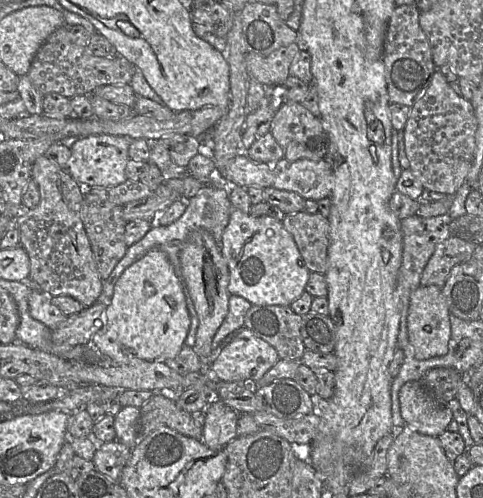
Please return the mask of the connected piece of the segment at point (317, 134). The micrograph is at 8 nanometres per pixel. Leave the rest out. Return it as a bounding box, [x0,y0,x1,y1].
[270,102,329,161]

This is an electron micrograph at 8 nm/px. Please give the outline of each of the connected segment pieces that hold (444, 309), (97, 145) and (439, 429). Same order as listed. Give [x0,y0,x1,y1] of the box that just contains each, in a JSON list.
[[407,285,451,359],[66,135,133,188],[399,381,453,437]]

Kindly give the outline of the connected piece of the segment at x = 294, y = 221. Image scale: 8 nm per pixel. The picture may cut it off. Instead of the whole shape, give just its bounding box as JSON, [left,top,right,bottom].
[282,211,330,274]

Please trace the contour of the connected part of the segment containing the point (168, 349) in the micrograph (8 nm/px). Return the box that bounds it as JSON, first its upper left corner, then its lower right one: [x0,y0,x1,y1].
[91,249,191,365]

